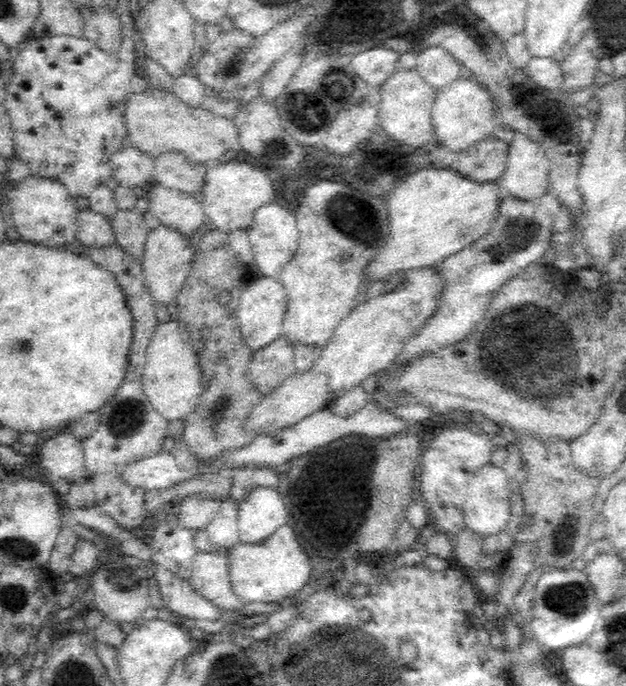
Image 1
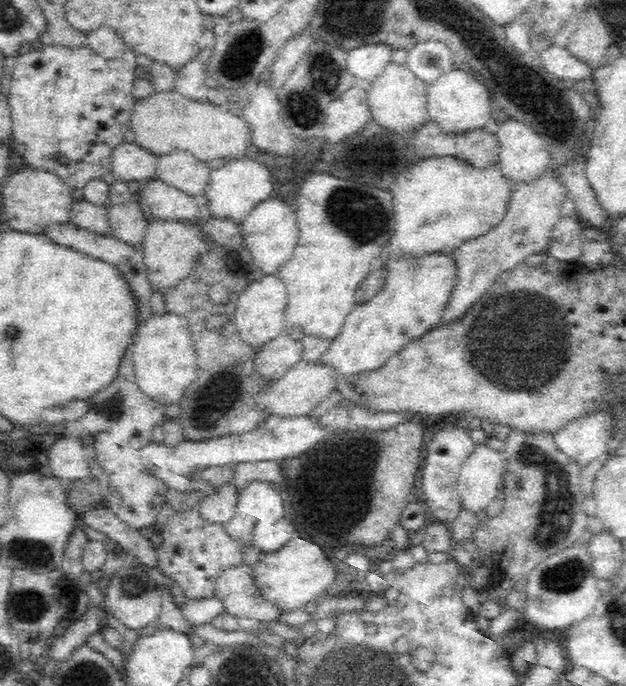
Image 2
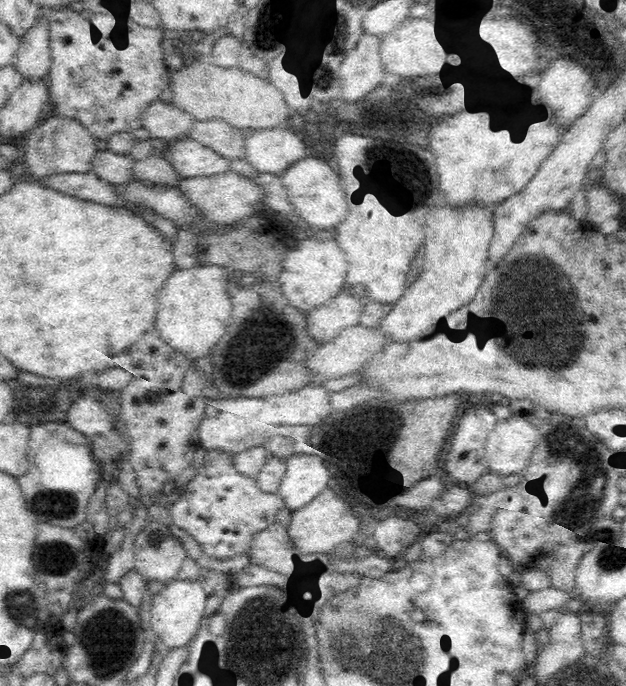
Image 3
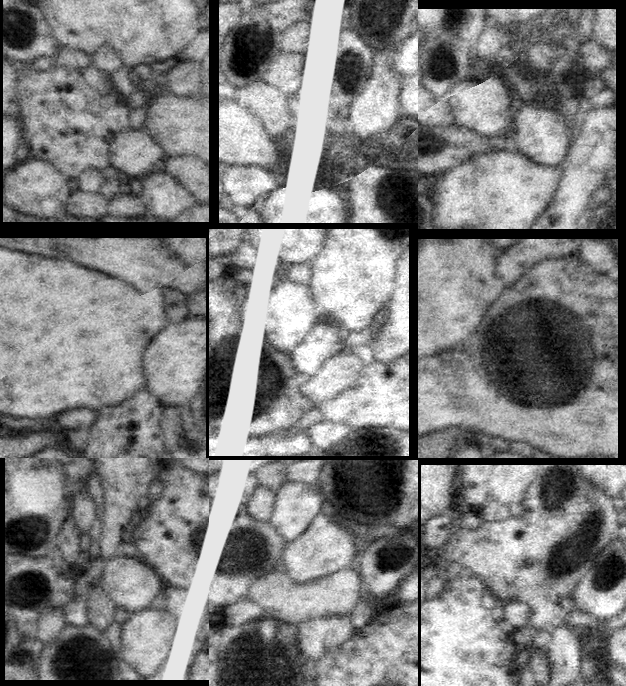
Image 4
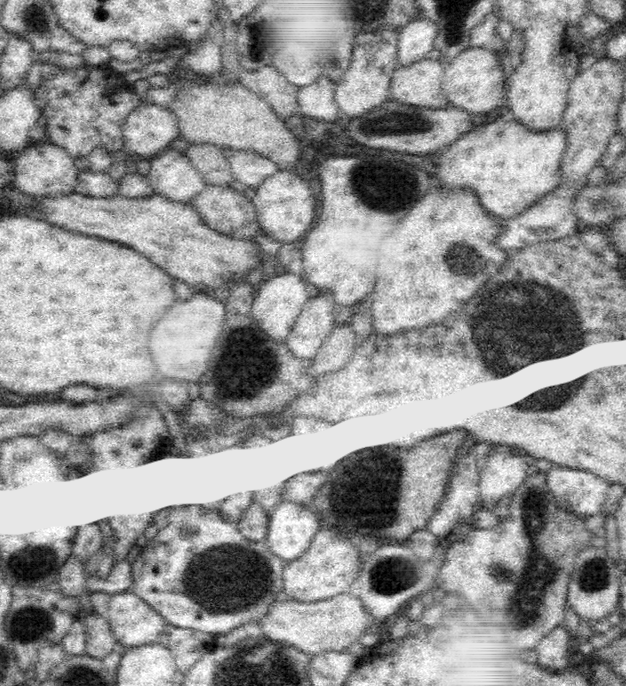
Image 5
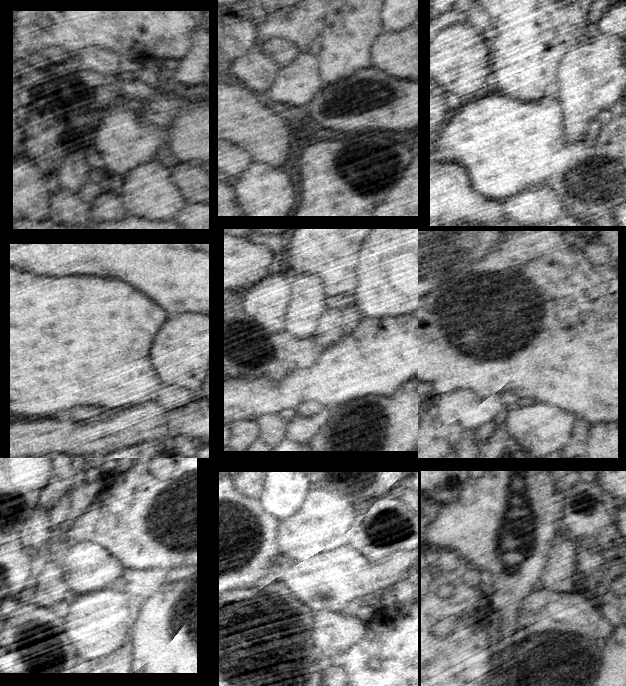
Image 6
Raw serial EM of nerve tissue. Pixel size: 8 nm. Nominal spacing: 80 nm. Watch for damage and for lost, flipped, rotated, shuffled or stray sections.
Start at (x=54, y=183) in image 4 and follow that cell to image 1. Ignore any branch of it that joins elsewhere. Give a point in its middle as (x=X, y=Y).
(x=41, y=212)

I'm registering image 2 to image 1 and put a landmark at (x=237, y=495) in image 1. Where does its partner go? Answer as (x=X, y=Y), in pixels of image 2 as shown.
(x=229, y=488)

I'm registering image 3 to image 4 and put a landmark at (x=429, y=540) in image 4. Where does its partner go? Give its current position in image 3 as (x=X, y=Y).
(x=445, y=510)

